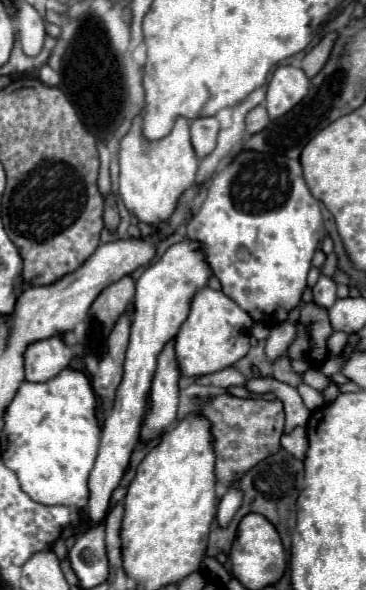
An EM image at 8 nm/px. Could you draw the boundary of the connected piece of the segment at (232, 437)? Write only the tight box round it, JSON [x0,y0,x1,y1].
[201,395,285,485]

